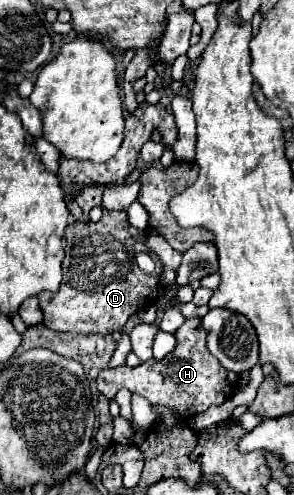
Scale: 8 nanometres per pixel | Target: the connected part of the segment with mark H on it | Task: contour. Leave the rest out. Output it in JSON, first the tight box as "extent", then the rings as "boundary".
{"extent":[96,319,238,419],"boundary":[[[188,319],[178,331],[178,349],[170,353],[164,361],[146,361],[134,369],[120,365],[120,367],[106,367],[100,371],[96,385],[98,391],[106,399],[114,399],[114,395],[120,391],[120,387],[130,389],[132,393],[138,393],[146,397],[152,405],[164,405],[172,409],[180,419],[194,417],[202,411],[206,411],[210,405],[222,405],[234,391],[238,375],[224,369],[208,351],[206,347],[206,333],[200,319]]]}

